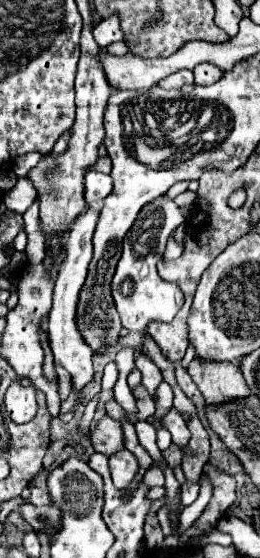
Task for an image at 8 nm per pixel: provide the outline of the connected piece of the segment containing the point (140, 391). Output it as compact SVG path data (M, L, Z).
M143 386L141 388L137 388L137 392L135 392L135 398L137 398L137 416L132 417L127 414L127 418L133 424L137 422L137 420L147 420L148 417L153 416L156 411L155 403L149 393Z

